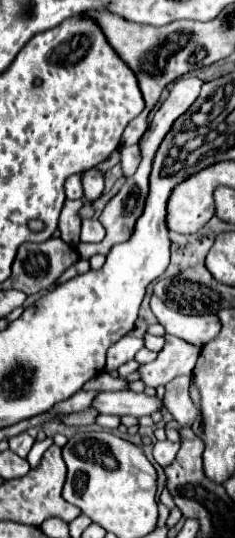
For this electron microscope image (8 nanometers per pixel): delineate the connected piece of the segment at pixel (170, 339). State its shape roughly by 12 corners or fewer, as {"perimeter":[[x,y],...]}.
{"perimeter":[[165,335],[157,359],[139,367],[141,381],[159,387],[191,375],[201,349]]}

